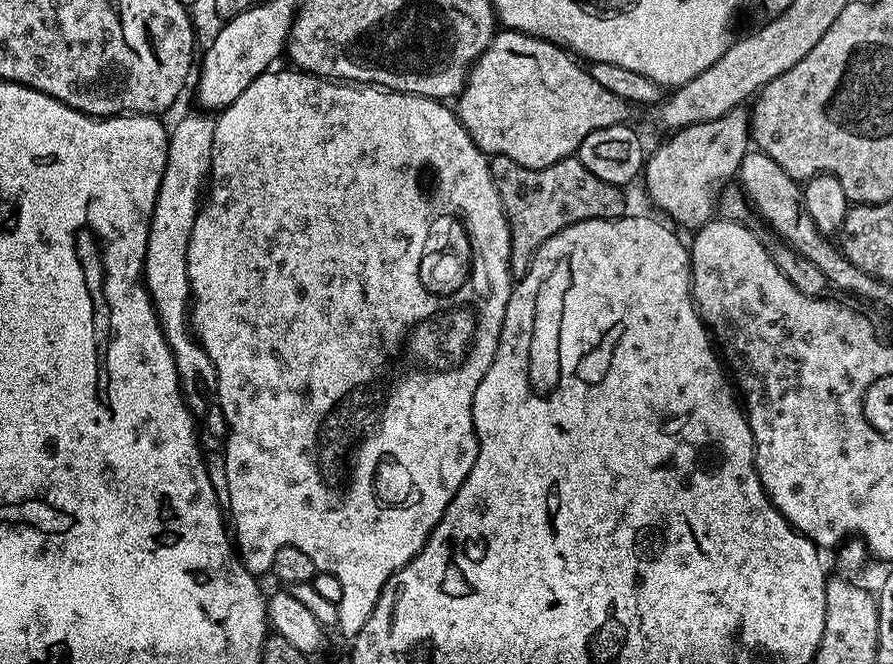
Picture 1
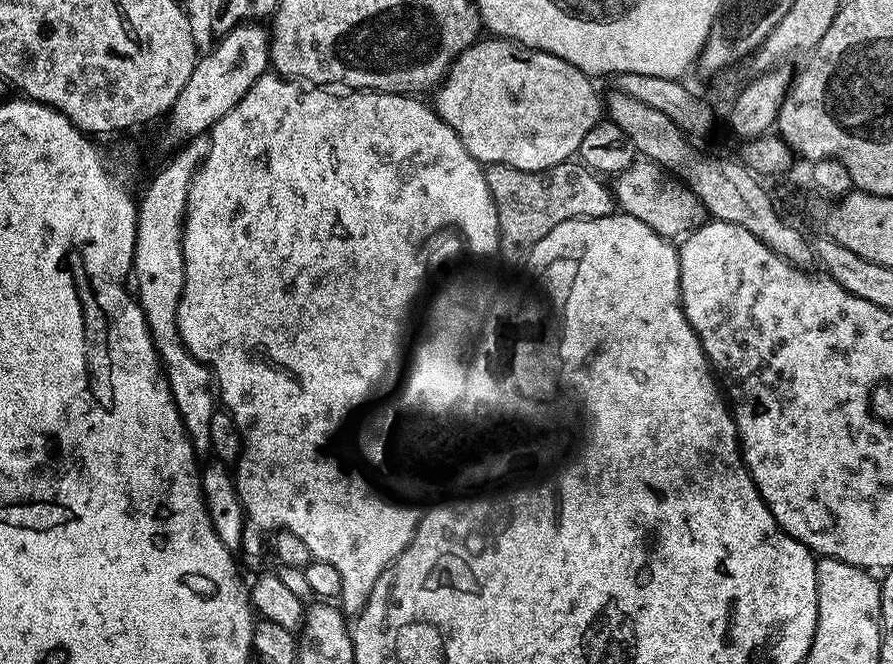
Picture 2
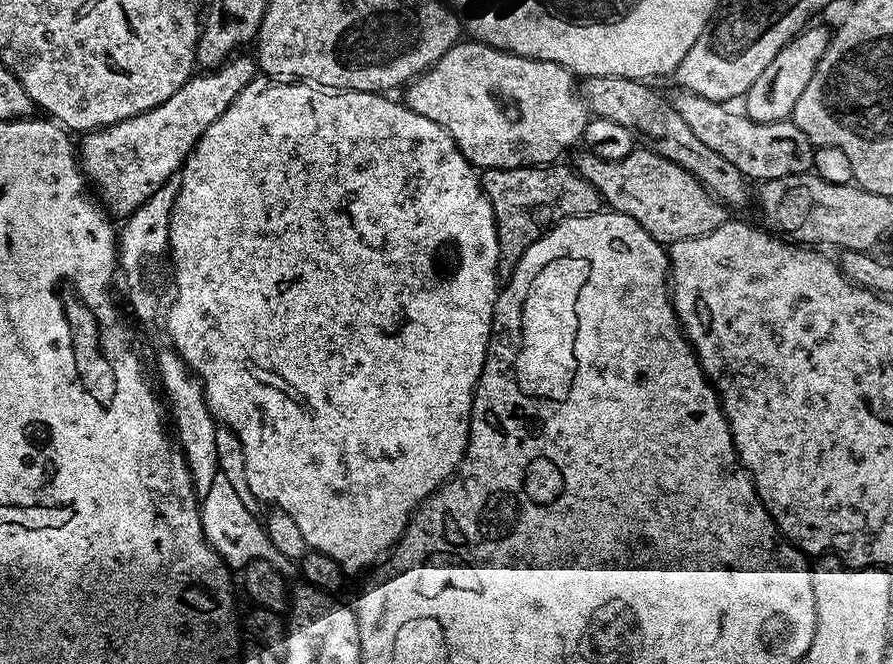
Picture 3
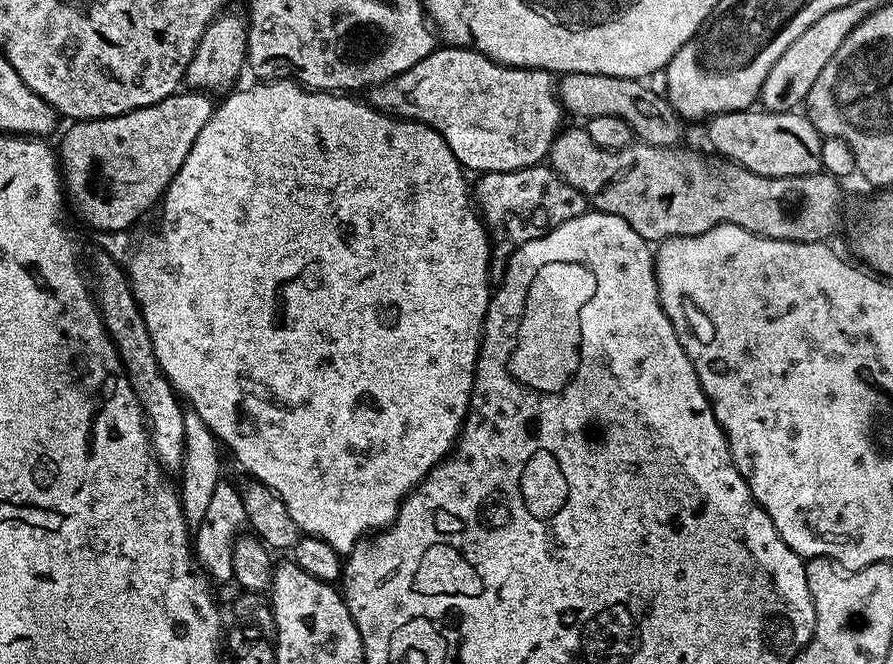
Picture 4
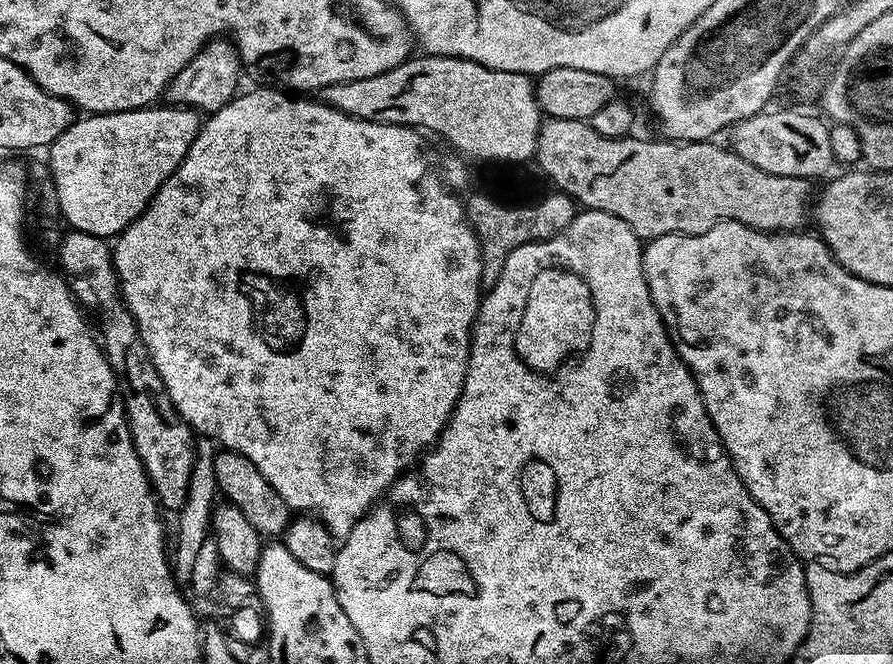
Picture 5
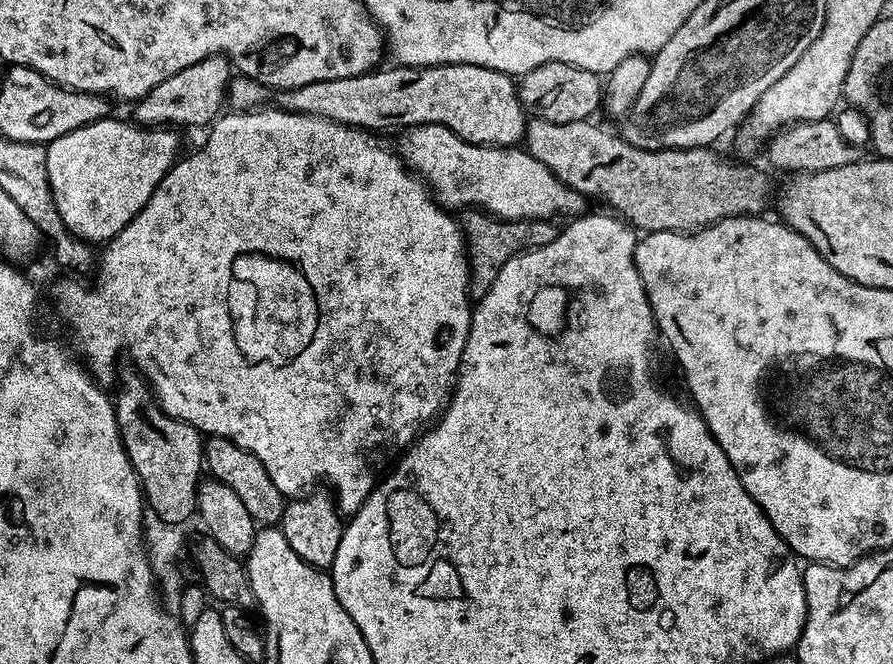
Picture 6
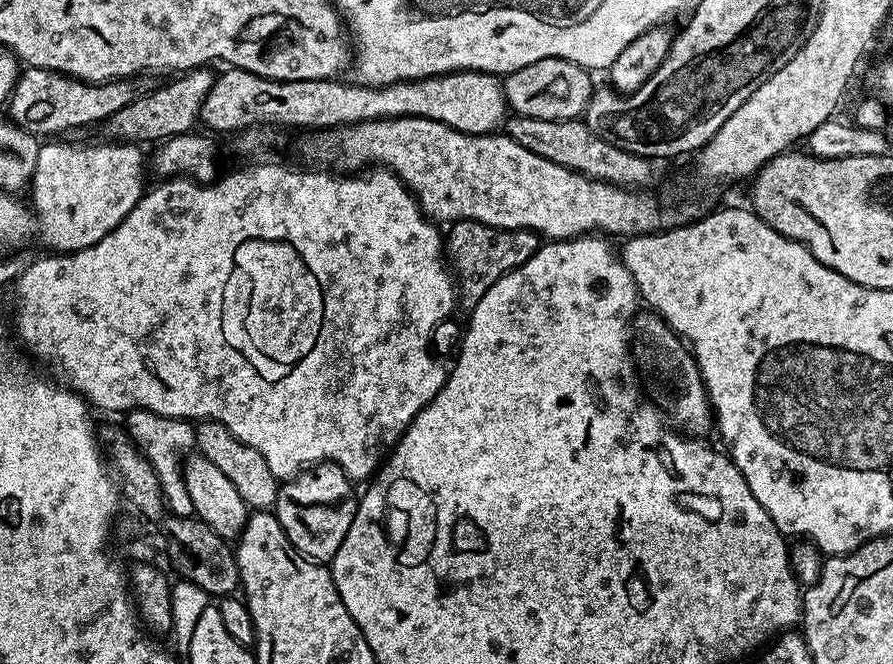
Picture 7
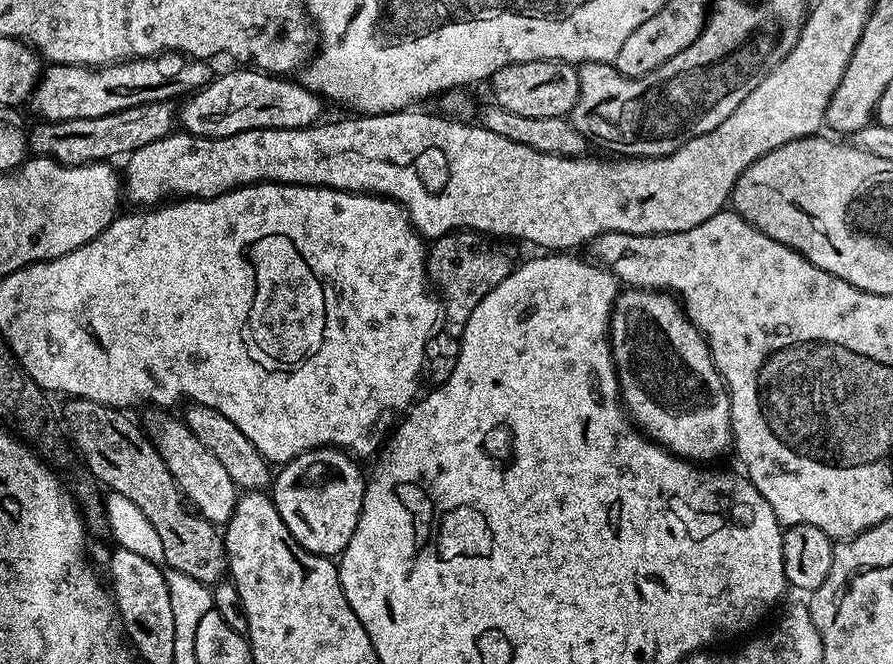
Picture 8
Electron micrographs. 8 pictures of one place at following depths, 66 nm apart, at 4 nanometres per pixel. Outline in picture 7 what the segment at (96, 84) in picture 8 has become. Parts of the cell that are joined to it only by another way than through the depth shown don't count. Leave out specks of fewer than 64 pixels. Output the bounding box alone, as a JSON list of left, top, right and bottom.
[6,66,141,138]

